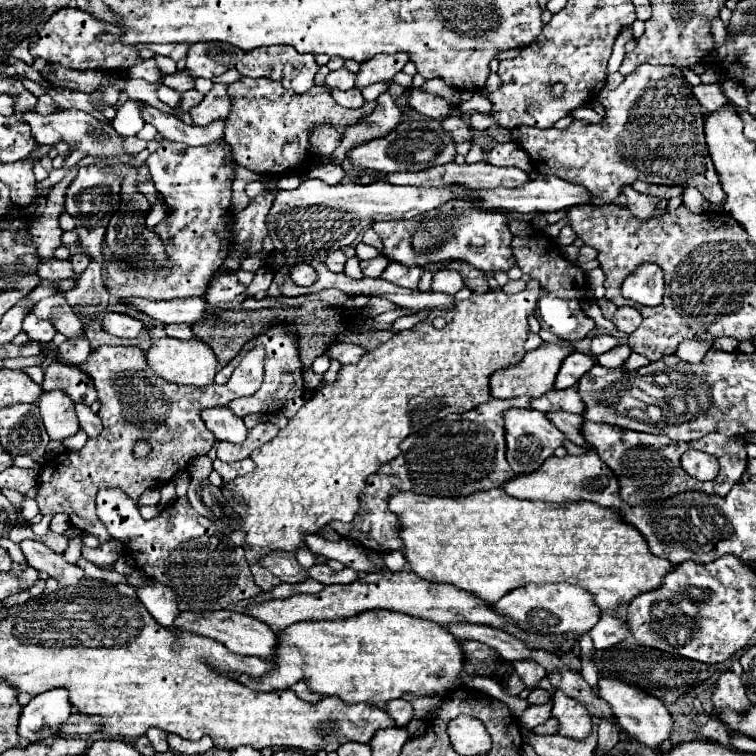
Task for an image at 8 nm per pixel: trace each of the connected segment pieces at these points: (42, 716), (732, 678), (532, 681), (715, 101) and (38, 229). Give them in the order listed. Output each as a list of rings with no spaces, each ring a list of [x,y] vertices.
[[[65,688],[43,692],[31,698],[31,702],[21,710],[17,734],[35,744],[47,736],[55,736],[57,726],[65,722],[69,716],[71,704],[67,700]]]
[[[731,670],[723,672],[715,684],[713,690],[713,708],[733,708],[733,710],[747,710],[751,702],[747,700],[745,688],[741,684],[741,678],[735,676]]]
[[[515,660],[515,662],[511,662],[511,666],[521,676],[521,680],[527,684],[527,688],[535,686],[541,678],[545,678],[543,668],[539,664],[535,664],[535,660]]]
[[[715,82],[715,84],[699,84],[699,86],[693,88],[693,94],[707,112],[715,112],[717,108],[721,108],[723,104],[729,102],[725,98],[723,86],[719,82]]]
[[[35,218],[35,220],[29,220],[27,226],[29,226],[29,234],[37,244],[39,256],[53,260],[55,250],[63,246],[61,242],[63,230],[59,228],[59,222],[55,218]]]

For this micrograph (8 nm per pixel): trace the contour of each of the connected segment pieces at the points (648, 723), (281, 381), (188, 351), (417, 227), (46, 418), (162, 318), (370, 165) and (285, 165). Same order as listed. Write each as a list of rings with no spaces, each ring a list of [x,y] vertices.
[[[599,678],[599,696],[611,706],[611,712],[613,716],[617,718],[619,726],[635,736],[639,742],[643,742],[645,746],[649,748],[657,748],[663,740],[669,738],[671,734],[671,728],[673,728],[673,718],[669,716],[667,708],[663,706],[663,702],[655,696],[647,696],[647,694],[639,694],[633,686],[629,686],[627,682],[623,680],[615,680],[615,678]]]
[[[275,324],[267,330],[263,330],[254,339],[250,340],[243,349],[253,348],[255,346],[265,346],[267,354],[265,354],[265,380],[259,388],[257,394],[249,396],[249,398],[239,398],[233,400],[231,404],[227,404],[231,408],[231,412],[235,412],[235,416],[245,418],[247,414],[271,414],[275,410],[281,410],[283,402],[303,396],[303,364],[299,358],[299,336],[297,336],[297,328],[293,324]]]
[[[159,338],[153,342],[153,346],[147,350],[147,362],[149,366],[157,372],[157,376],[175,382],[175,384],[189,384],[189,386],[209,386],[213,384],[215,372],[217,372],[217,360],[213,350],[201,342],[199,338],[191,338],[191,340],[177,340],[177,338]]]
[[[445,206],[439,212],[431,210],[411,220],[377,222],[373,228],[385,244],[385,254],[405,266],[449,264],[453,260],[463,260],[487,274],[509,272],[509,268],[515,266],[511,252],[513,234],[507,228],[507,218],[503,212],[483,212],[479,208],[471,208],[461,216],[449,216],[449,212],[451,208]]]
[[[59,390],[43,392],[37,406],[41,410],[41,418],[43,418],[43,424],[45,424],[51,440],[61,442],[61,440],[77,434],[79,422],[75,416],[73,400],[65,392],[59,392]]]
[[[131,298],[131,300],[137,308],[143,308],[143,312],[147,312],[153,320],[163,324],[175,324],[175,322],[193,324],[205,318],[203,298],[175,298],[163,302],[153,302],[145,298]]]
[[[419,116],[403,118],[399,122],[399,128],[395,128],[395,132],[389,132],[383,140],[371,140],[371,142],[355,146],[353,150],[347,152],[347,158],[355,166],[361,166],[365,170],[377,170],[383,174],[417,172],[417,170],[425,170],[429,166],[453,162],[455,156],[457,156],[455,142],[451,140],[451,136],[447,136],[447,132],[443,132],[441,120],[423,118],[423,116],[421,118]]]
[[[241,78],[229,84],[229,94],[233,96],[233,110],[225,122],[223,138],[231,146],[235,162],[259,176],[283,176],[297,170],[303,174],[315,160],[311,132],[317,126],[331,124],[343,134],[347,126],[359,122],[365,114],[363,108],[341,108],[323,86],[295,94],[269,78]]]

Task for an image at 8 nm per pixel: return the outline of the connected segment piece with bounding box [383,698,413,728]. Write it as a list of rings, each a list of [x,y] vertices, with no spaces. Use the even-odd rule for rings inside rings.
[[[391,700],[387,706],[383,706],[387,710],[387,714],[397,722],[397,726],[407,726],[407,722],[413,718],[413,708],[409,702],[405,700]]]

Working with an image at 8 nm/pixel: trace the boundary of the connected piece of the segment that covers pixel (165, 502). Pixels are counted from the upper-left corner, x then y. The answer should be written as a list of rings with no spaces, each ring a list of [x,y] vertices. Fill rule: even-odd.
[[[173,481],[165,484],[165,486],[162,486],[160,488],[160,495],[161,495],[161,499],[160,499],[160,504],[163,507],[167,507],[170,504],[172,504],[176,499],[176,487],[175,487],[175,483]]]

